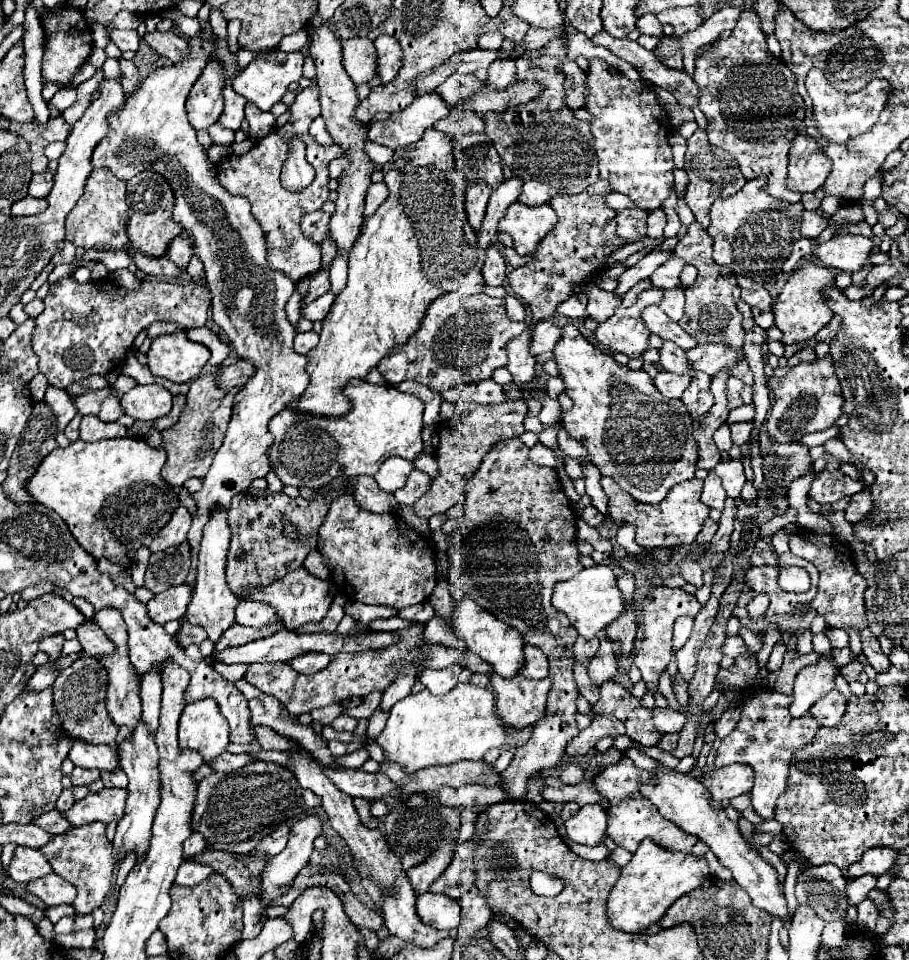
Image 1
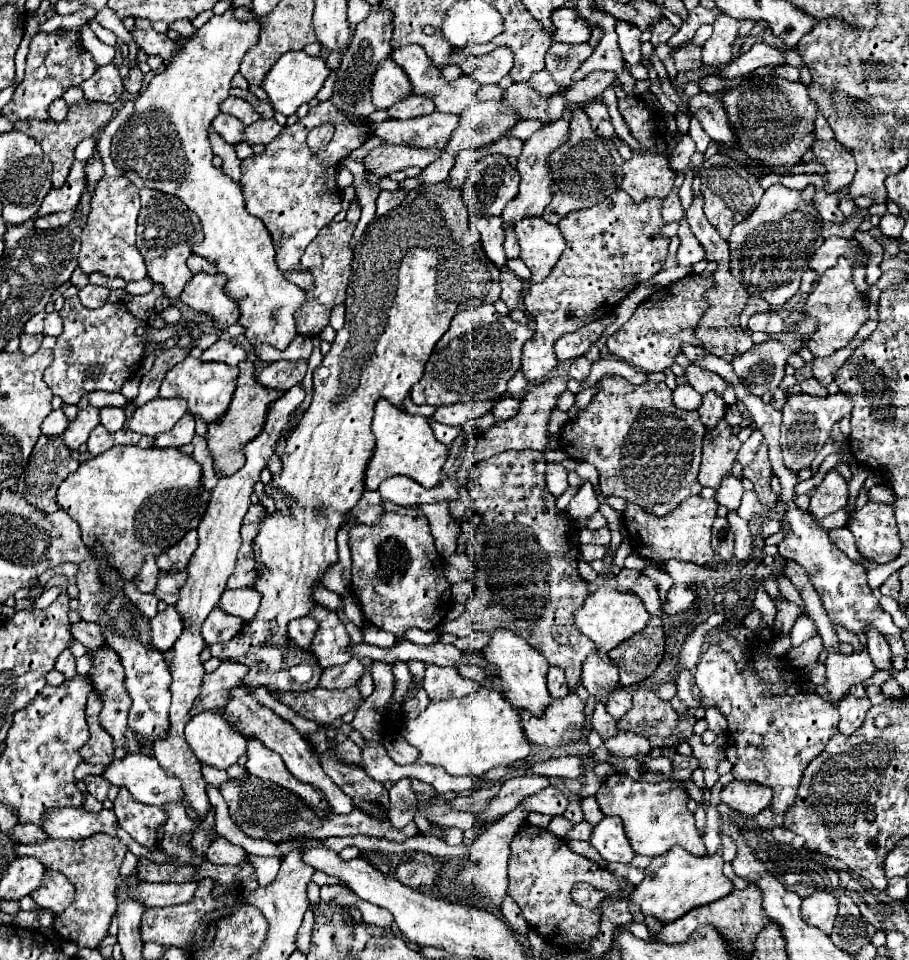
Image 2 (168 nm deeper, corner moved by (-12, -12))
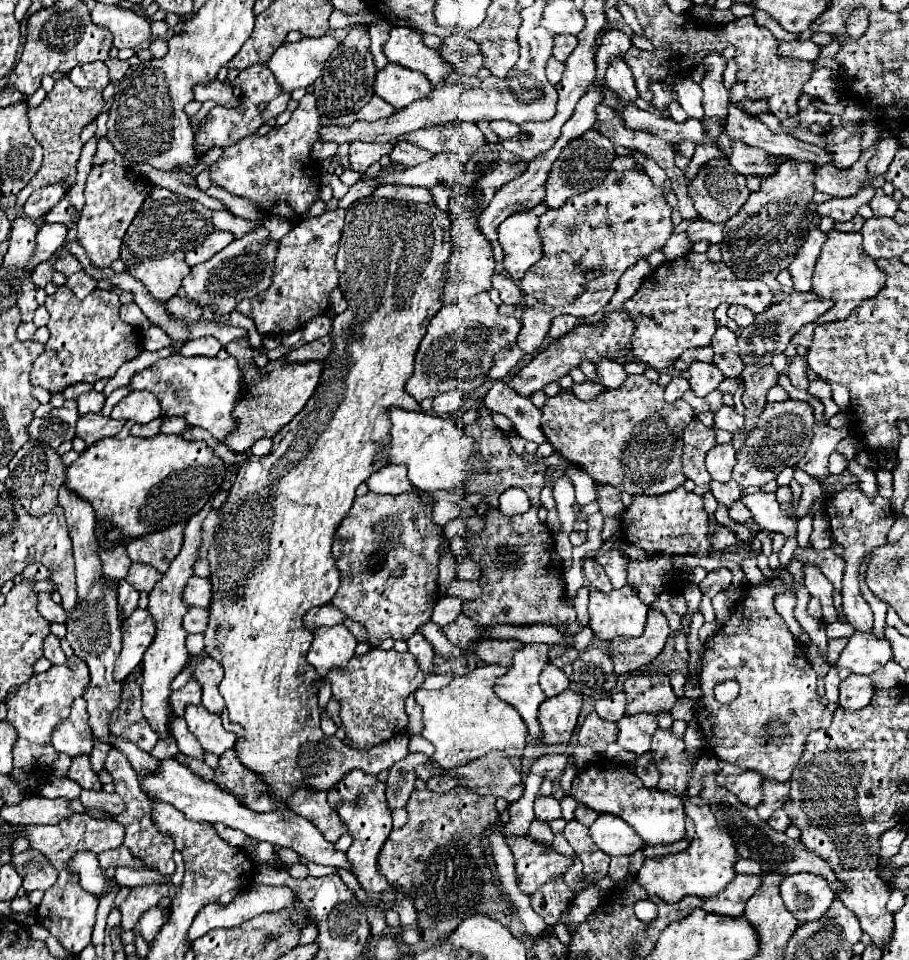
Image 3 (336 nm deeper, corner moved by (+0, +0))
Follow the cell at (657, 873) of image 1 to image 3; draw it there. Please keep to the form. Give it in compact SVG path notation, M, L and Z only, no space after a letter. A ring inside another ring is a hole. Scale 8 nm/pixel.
M700 796L684 798L684 807L686 814L693 820L696 830L696 838L690 842L690 848L678 854L644 860L644 866L640 868L636 876L636 880L640 880L642 888L648 894L660 896L668 904L680 902L684 896L704 896L704 898L714 896L722 888L726 888L736 876L734 864L738 860L738 852L736 852L734 840L728 834L728 830L714 818L708 802Z

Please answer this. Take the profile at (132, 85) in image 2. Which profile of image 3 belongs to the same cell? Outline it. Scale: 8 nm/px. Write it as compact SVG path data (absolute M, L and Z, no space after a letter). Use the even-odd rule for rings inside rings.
M108 58L104 64L108 66L108 78L110 78L110 82L118 82L128 72L128 62L126 60Z

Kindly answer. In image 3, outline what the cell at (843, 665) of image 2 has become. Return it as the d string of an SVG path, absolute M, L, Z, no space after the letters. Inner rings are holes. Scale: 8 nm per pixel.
M868 630L850 638L836 662L836 668L848 668L854 674L872 674L892 658L890 640L876 638L872 630Z

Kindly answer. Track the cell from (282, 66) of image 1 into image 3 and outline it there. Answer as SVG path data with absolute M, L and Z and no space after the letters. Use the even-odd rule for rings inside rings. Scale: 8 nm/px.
M330 34L320 38L302 38L294 44L282 44L268 60L268 68L286 92L308 88L320 76L324 62L338 48L338 40Z

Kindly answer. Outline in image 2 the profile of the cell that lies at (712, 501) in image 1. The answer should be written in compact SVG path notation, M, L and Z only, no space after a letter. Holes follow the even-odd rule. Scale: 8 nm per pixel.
M730 474L730 476L724 476L724 480L718 488L716 500L720 506L724 506L724 508L728 508L728 512L732 512L732 510L738 510L740 500L742 500L742 492L744 492L744 488L742 488L740 478Z

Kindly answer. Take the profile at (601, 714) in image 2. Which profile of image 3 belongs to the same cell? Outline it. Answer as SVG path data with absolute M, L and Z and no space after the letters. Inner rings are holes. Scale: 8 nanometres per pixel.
M592 712L586 716L586 720L578 732L578 742L582 746L590 746L594 750L594 754L604 754L606 746L616 742L616 736L618 736L618 726L598 718Z

